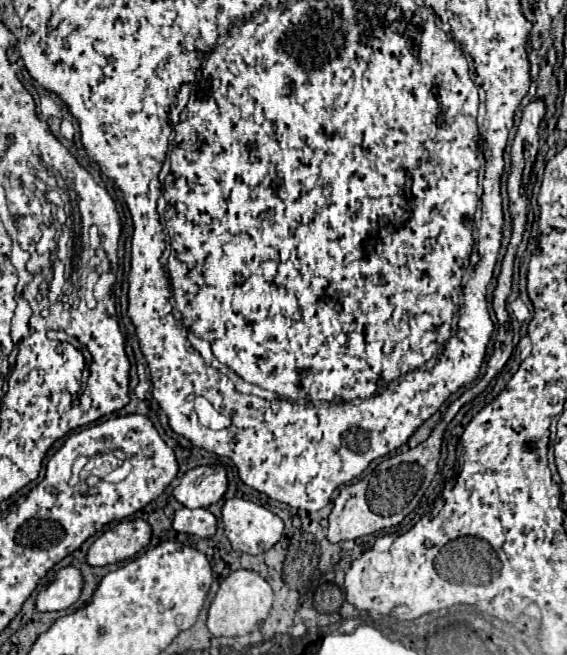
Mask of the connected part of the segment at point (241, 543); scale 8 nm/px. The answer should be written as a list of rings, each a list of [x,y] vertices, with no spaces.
[[[226,499],[222,523],[232,549],[248,555],[268,551],[284,533],[284,523],[278,515],[244,499]]]

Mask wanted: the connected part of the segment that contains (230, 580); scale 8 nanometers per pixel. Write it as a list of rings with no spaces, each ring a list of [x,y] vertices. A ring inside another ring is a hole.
[[[238,569],[234,573],[230,573],[220,583],[220,589],[218,589],[214,601],[210,603],[210,609],[208,609],[208,629],[210,629],[210,633],[226,635],[226,637],[252,633],[268,617],[268,613],[272,609],[272,597],[274,597],[272,587],[256,571]]]

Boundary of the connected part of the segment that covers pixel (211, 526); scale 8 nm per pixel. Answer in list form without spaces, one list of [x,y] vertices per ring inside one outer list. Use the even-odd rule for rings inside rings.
[[[200,507],[200,509],[178,509],[172,519],[172,527],[178,533],[188,533],[196,537],[212,537],[216,533],[216,519],[214,515]]]

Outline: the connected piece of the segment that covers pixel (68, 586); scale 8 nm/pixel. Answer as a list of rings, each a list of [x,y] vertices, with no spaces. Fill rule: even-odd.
[[[64,567],[56,573],[56,579],[40,589],[36,597],[36,611],[62,611],[68,609],[82,591],[82,575],[76,567]]]

